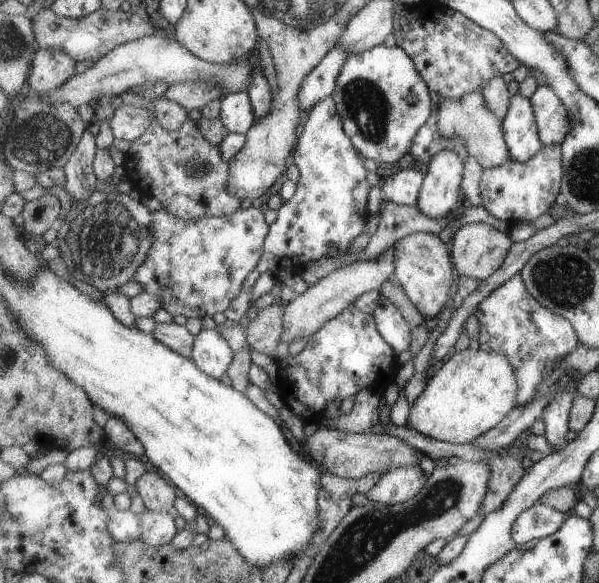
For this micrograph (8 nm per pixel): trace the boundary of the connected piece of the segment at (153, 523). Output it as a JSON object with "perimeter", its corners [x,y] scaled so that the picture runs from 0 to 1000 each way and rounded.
{"perimeter":[[[244,873],[229,882],[237,899],[237,921],[247,937],[284,933],[299,913],[290,890],[292,877],[262,878]]]}

